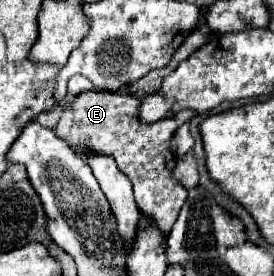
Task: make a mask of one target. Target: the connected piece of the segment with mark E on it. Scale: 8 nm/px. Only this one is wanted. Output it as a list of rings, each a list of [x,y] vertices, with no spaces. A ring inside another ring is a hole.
[[[106,90],[80,92],[78,96],[74,96],[74,100],[66,104],[54,132],[64,142],[68,142],[78,156],[88,150],[112,156],[118,168],[126,176],[130,176],[140,212],[146,218],[150,218],[164,236],[168,236],[172,224],[180,214],[180,208],[188,198],[184,186],[176,186],[176,182],[172,182],[172,170],[176,165],[176,158],[170,150],[170,134],[174,134],[178,126],[182,126],[195,116],[195,111],[185,109],[175,113],[173,118],[164,118],[156,124],[140,124],[138,106],[140,100],[130,94],[118,94]]]

